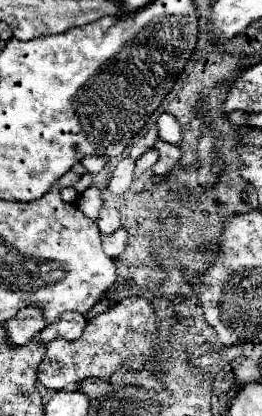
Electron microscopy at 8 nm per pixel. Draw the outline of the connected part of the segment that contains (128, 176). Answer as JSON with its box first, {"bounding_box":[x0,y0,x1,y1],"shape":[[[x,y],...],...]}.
{"bounding_box":[108,158,134,196],"shape":[[[122,158],[118,162],[118,166],[114,168],[114,172],[112,172],[112,178],[108,182],[108,190],[112,194],[118,194],[118,196],[124,194],[130,188],[132,180],[134,180],[132,170],[134,170],[134,160],[132,158]]]}

